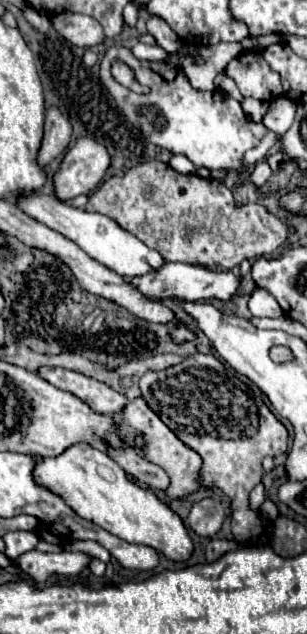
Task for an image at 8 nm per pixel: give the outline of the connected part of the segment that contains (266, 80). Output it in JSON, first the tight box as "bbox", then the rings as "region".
{"bbox":[225,50,283,102],"region":[[[247,50],[225,66],[225,74],[235,80],[243,96],[273,102],[283,94],[281,76],[271,70],[259,50]]]}

